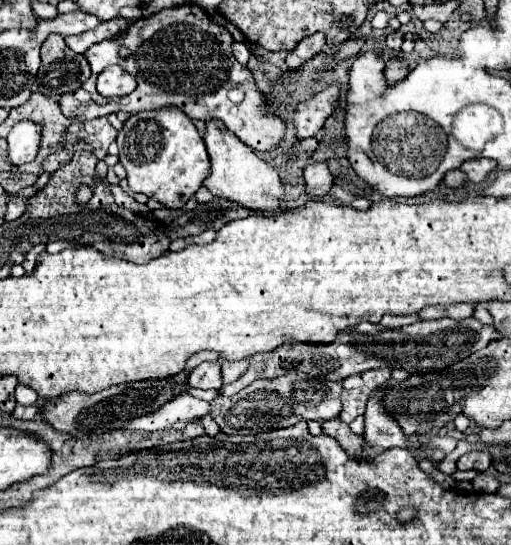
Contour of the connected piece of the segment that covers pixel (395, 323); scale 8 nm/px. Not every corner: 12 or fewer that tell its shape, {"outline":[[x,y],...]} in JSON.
{"outline":[[385,315],[381,325],[385,329],[397,329],[419,321],[417,315],[393,317]]}

